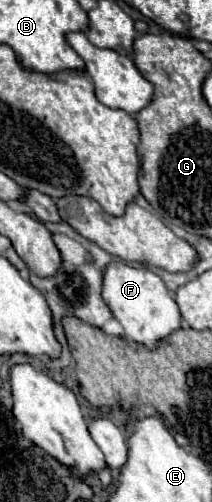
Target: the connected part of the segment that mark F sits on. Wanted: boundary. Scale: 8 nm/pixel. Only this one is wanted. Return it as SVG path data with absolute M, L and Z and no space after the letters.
M110 262L104 270L102 298L112 310L114 318L124 326L126 338L154 350L172 332L182 328L182 316L172 298L172 292L164 286L162 278L146 268L132 268L124 262Z

